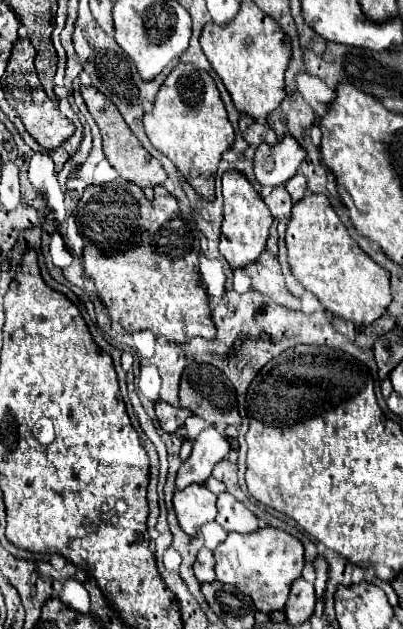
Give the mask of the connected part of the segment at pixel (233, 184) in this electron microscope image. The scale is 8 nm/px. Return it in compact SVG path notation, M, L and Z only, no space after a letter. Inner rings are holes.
M231 170L223 174L223 232L219 250L229 262L229 266L243 268L249 262L255 262L257 256L265 250L265 242L269 236L269 228L273 224L273 216L259 196L259 192L249 184L245 174Z

